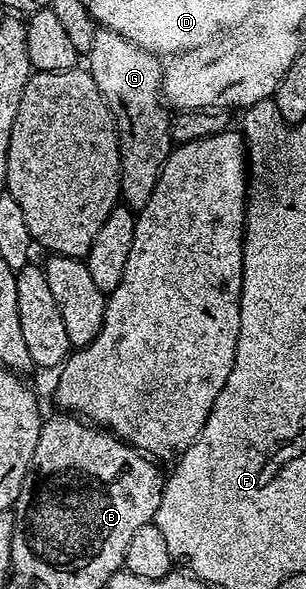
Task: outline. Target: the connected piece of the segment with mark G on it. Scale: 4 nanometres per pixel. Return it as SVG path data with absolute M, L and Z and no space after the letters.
M98 29L87 52L87 70L95 81L95 89L103 97L117 130L117 148L121 158L120 202L139 213L151 201L161 166L171 150L169 138L170 112L161 98L163 63L150 51L139 50L114 31Z

